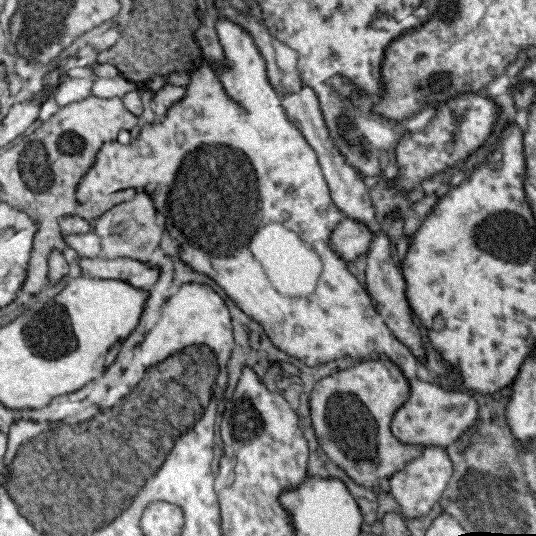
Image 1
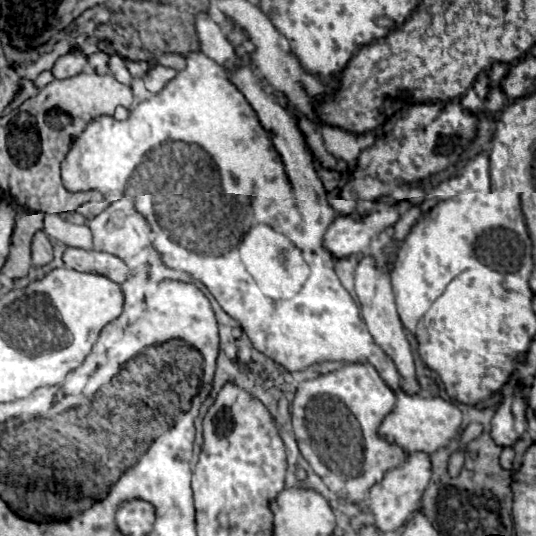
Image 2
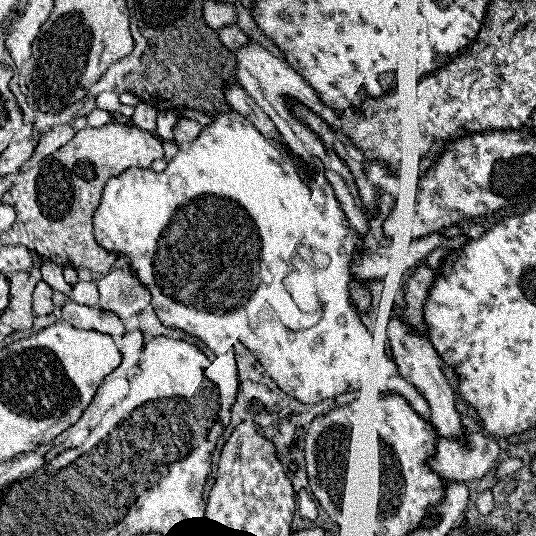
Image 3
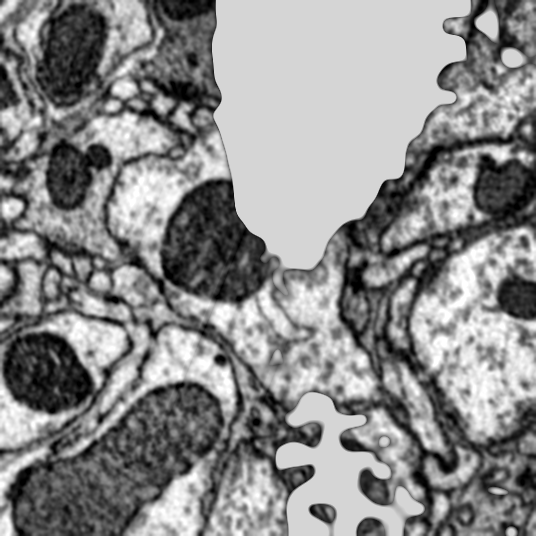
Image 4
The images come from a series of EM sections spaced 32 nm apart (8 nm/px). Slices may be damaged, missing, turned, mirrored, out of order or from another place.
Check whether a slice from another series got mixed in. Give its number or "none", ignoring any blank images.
none

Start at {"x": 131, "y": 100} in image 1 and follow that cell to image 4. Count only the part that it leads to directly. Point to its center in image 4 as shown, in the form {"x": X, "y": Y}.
{"x": 163, "y": 104}

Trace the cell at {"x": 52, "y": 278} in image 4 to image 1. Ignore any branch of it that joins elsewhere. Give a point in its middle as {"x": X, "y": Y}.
{"x": 58, "y": 268}

